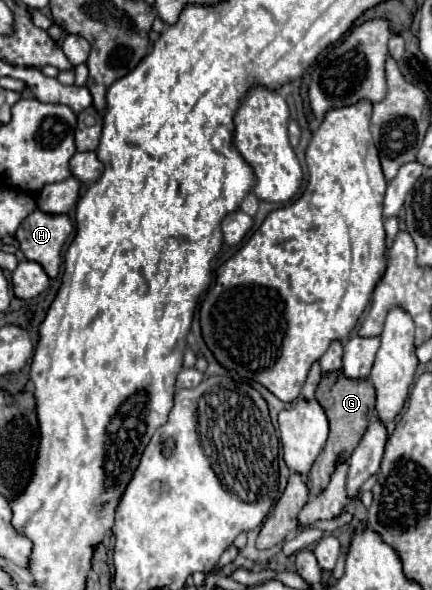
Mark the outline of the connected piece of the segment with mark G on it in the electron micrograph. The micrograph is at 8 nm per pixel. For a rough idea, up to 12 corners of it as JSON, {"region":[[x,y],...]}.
{"region":[[370,381],[316,391],[330,423],[324,451],[306,477],[310,495],[326,489],[366,433],[376,393]]}

